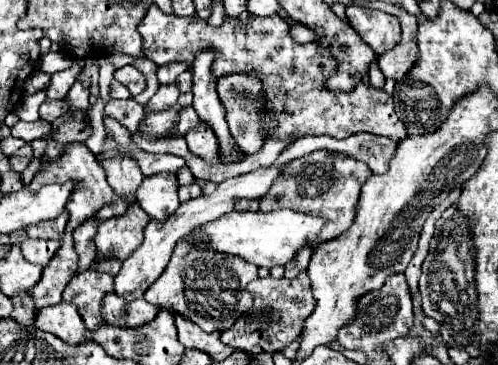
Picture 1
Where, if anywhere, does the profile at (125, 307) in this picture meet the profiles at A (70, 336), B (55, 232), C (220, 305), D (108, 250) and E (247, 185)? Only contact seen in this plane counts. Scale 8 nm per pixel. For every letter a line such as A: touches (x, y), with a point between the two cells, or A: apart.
A: apart
B: apart
C: touches (150, 302)
D: apart
E: touches (125, 298)

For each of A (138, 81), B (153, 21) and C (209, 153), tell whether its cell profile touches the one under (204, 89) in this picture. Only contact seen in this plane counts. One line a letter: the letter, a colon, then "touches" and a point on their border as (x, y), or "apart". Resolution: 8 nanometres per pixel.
A: apart
B: touches (212, 61)
C: touches (213, 133)

